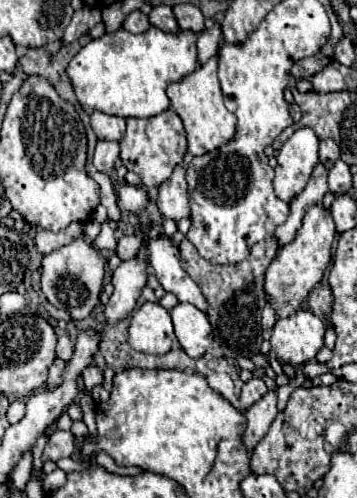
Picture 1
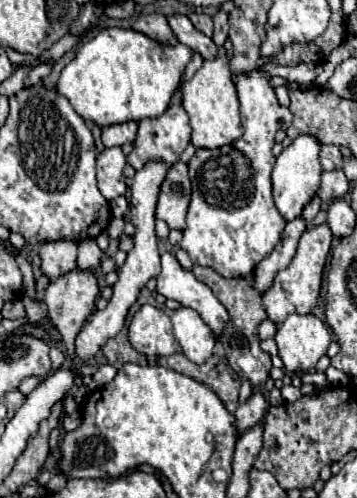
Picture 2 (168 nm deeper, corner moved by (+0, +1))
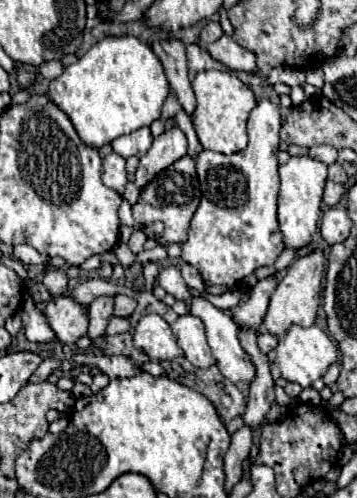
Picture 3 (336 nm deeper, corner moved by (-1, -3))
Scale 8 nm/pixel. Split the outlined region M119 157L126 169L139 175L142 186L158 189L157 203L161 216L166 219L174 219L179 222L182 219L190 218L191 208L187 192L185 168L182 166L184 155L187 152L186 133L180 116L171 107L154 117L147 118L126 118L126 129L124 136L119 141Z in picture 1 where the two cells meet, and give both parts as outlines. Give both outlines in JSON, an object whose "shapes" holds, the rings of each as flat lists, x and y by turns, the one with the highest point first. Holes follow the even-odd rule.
{"shapes":[[[171,107,154,117,147,118,126,118,126,129,124,136,119,141,119,157,126,169,139,175,142,186,159,188,160,184,172,176,173,169,182,164,184,155,187,152,186,133,180,116]],[[182,164,173,169,172,176,160,184,158,191,158,209,163,218,174,219,177,222,190,218,190,201,185,168]]]}

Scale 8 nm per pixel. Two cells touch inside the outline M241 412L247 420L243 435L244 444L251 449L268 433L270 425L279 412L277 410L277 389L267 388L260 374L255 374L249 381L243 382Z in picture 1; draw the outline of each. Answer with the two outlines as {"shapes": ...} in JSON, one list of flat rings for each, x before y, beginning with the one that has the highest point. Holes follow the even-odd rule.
{"shapes":[[[255,374,249,381,243,382,241,389,240,403,241,412,245,412,248,407,254,405,267,392,267,385,264,384,260,374]],[[267,388,264,396,243,412,245,420,247,420,247,427,243,435,246,447,253,449,260,442,260,439,268,433,270,425,279,412,276,408,277,404,277,389]]]}

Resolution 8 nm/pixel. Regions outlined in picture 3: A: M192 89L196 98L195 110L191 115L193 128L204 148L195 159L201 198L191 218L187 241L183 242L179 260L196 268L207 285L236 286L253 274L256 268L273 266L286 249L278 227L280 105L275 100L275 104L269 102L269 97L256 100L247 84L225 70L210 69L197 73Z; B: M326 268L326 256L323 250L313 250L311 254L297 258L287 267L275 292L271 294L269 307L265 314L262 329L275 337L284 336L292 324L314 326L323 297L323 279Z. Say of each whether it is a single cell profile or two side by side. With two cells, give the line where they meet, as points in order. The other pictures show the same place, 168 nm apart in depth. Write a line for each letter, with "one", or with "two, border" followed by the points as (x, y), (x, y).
A: two, border (256, 100), (248, 113), (247, 142), (242, 149), (229, 154), (213, 153), (204, 149)
B: one

